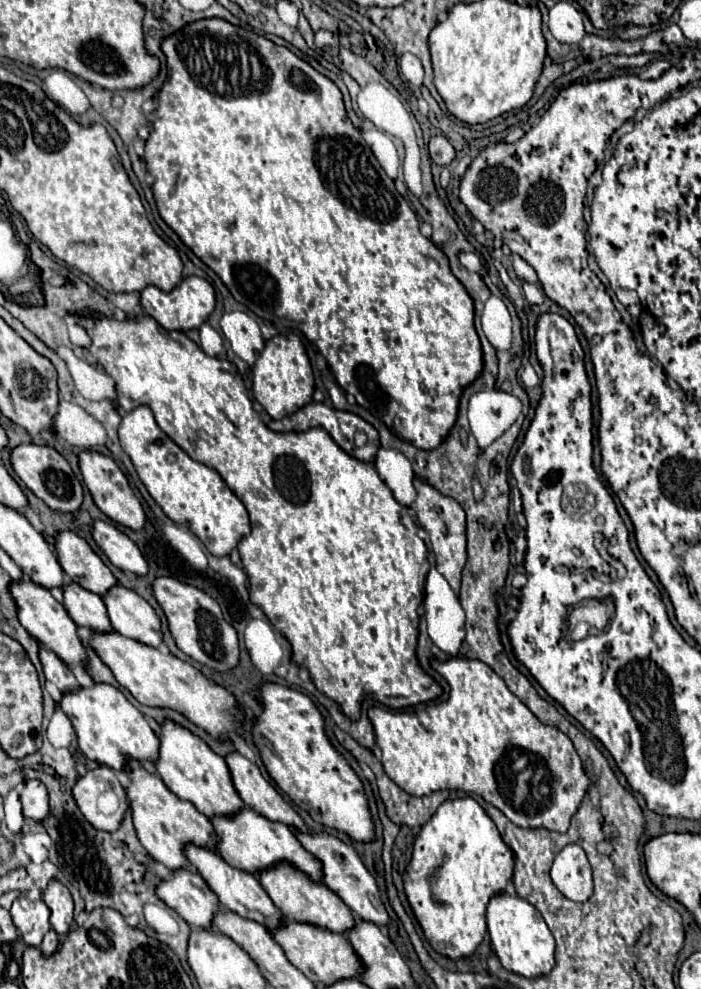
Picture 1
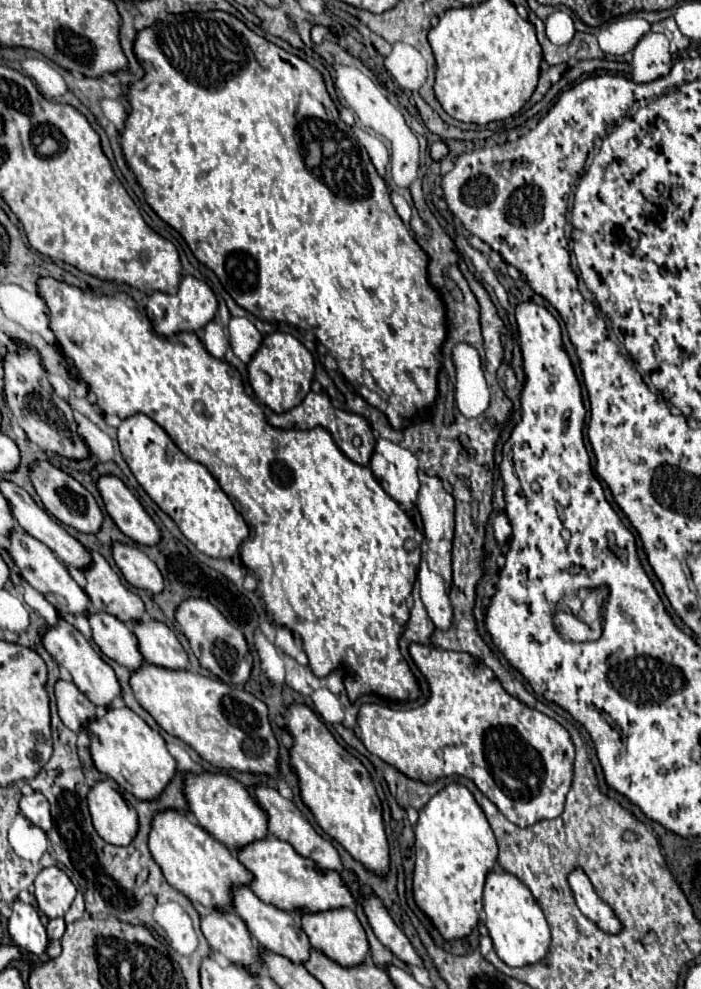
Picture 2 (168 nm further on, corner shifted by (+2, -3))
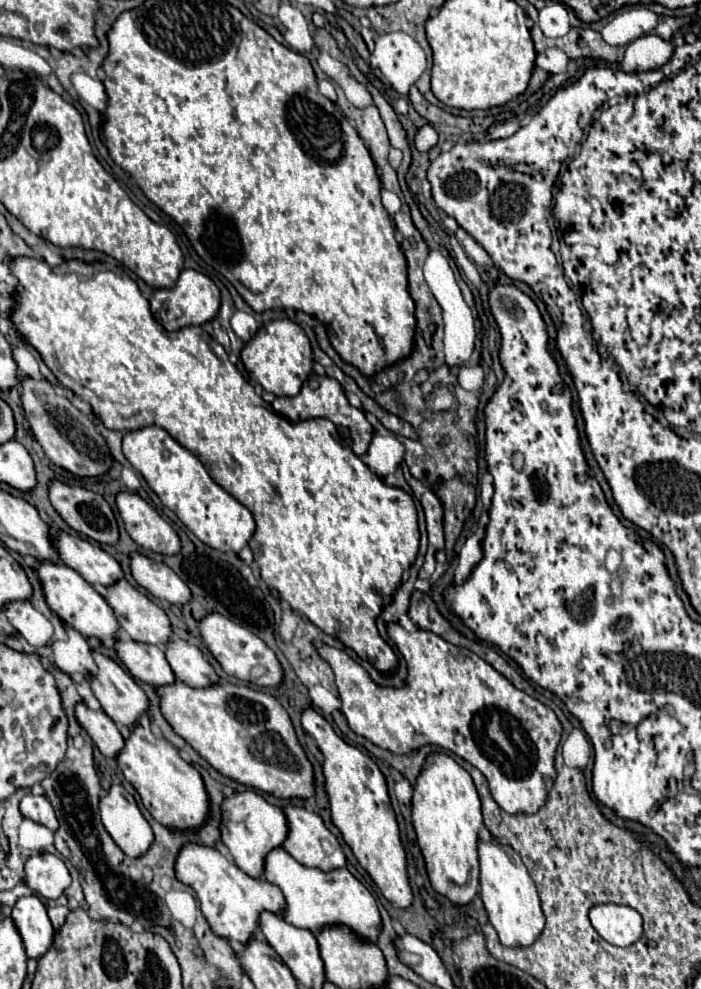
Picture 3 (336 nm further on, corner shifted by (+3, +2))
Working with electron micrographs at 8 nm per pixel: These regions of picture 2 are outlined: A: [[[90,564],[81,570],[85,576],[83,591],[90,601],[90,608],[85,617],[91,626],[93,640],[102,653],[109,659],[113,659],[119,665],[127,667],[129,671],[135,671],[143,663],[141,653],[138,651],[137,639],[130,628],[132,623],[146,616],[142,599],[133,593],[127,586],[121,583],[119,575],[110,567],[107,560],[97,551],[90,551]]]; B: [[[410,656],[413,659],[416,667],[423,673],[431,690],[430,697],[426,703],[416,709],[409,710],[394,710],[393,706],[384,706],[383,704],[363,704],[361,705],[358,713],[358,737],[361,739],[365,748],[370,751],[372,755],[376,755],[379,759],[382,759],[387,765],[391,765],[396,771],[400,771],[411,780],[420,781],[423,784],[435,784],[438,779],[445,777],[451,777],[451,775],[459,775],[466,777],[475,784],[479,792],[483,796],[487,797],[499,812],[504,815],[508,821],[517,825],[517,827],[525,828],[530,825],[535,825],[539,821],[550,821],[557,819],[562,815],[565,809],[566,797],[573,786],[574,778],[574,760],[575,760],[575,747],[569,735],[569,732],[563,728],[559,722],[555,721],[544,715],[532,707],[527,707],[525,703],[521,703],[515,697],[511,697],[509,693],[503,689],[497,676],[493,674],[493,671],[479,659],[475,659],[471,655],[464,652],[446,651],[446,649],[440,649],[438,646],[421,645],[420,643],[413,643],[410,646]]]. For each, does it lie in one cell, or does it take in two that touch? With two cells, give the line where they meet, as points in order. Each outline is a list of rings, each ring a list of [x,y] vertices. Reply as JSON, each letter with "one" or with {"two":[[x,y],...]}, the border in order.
{"A":{"two":[[89,609],[109,612],[129,626]]},"B":"one"}

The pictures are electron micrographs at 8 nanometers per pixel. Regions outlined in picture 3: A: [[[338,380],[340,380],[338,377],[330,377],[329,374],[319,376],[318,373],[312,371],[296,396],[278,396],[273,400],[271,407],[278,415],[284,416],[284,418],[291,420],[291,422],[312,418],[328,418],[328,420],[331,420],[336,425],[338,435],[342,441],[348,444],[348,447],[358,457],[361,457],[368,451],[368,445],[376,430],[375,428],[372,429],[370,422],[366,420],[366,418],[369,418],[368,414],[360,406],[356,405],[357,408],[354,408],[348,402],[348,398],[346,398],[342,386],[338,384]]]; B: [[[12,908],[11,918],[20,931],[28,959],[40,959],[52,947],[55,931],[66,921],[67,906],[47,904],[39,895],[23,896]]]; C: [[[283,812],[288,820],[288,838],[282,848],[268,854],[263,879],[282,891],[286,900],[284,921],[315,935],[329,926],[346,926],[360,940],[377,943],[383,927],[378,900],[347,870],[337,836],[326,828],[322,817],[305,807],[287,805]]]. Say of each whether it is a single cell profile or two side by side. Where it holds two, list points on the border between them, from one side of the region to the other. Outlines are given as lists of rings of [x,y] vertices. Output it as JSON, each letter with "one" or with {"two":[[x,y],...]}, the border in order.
{"A":"one","B":{"two":[[48,904],[46,913],[55,930]]},"C":{"two":[[282,847],[297,861],[310,867],[323,871],[345,867]]}}

